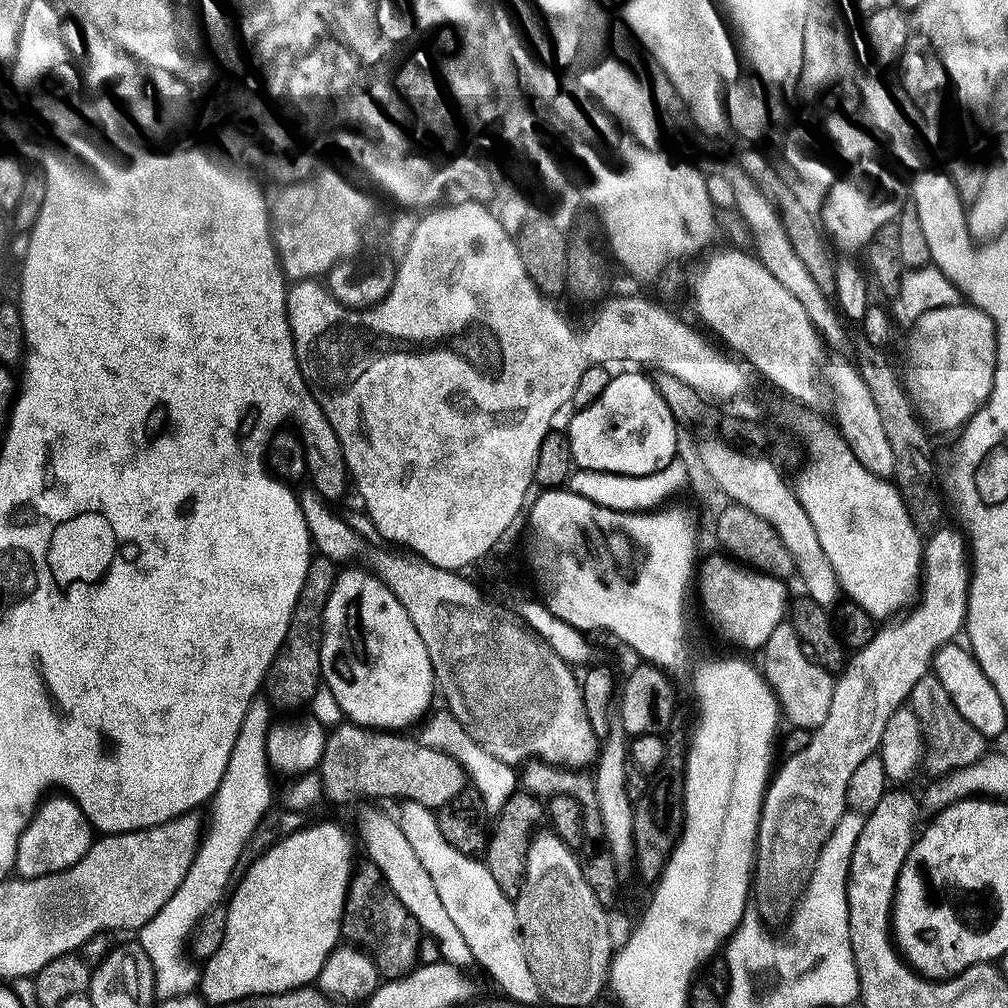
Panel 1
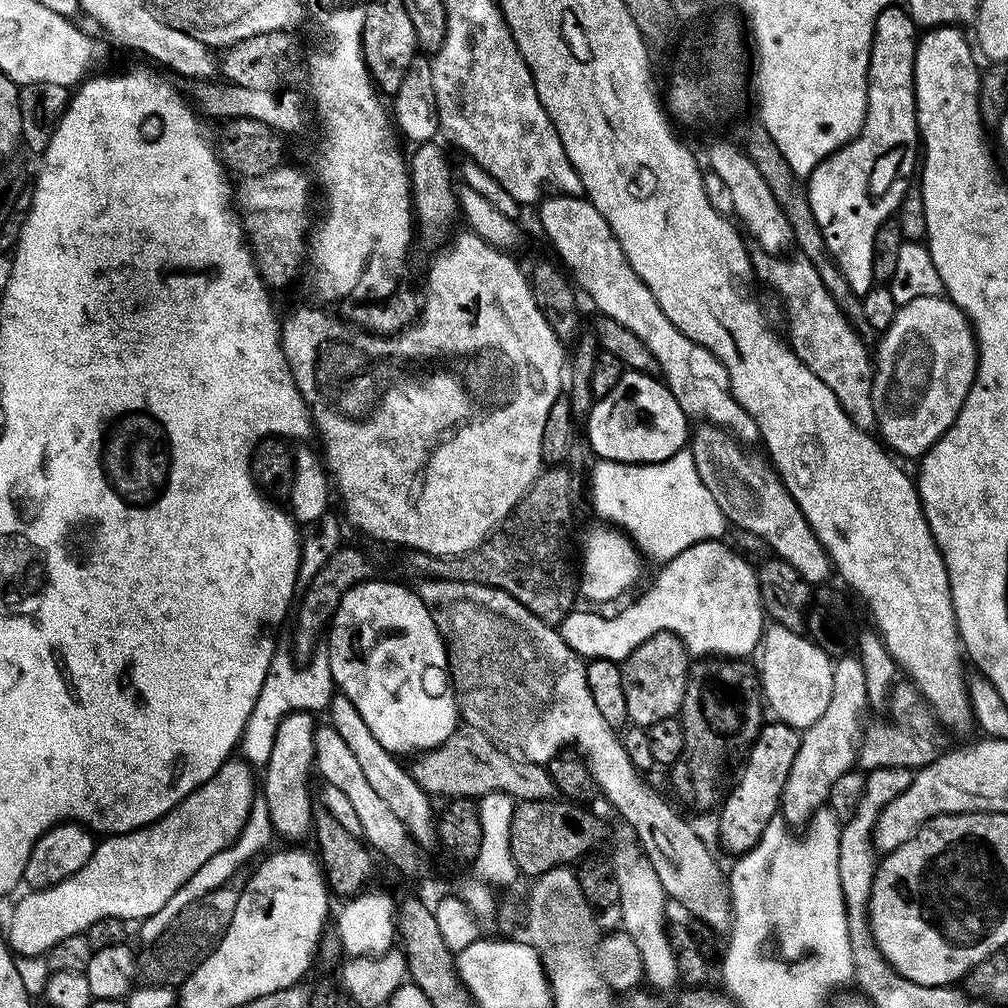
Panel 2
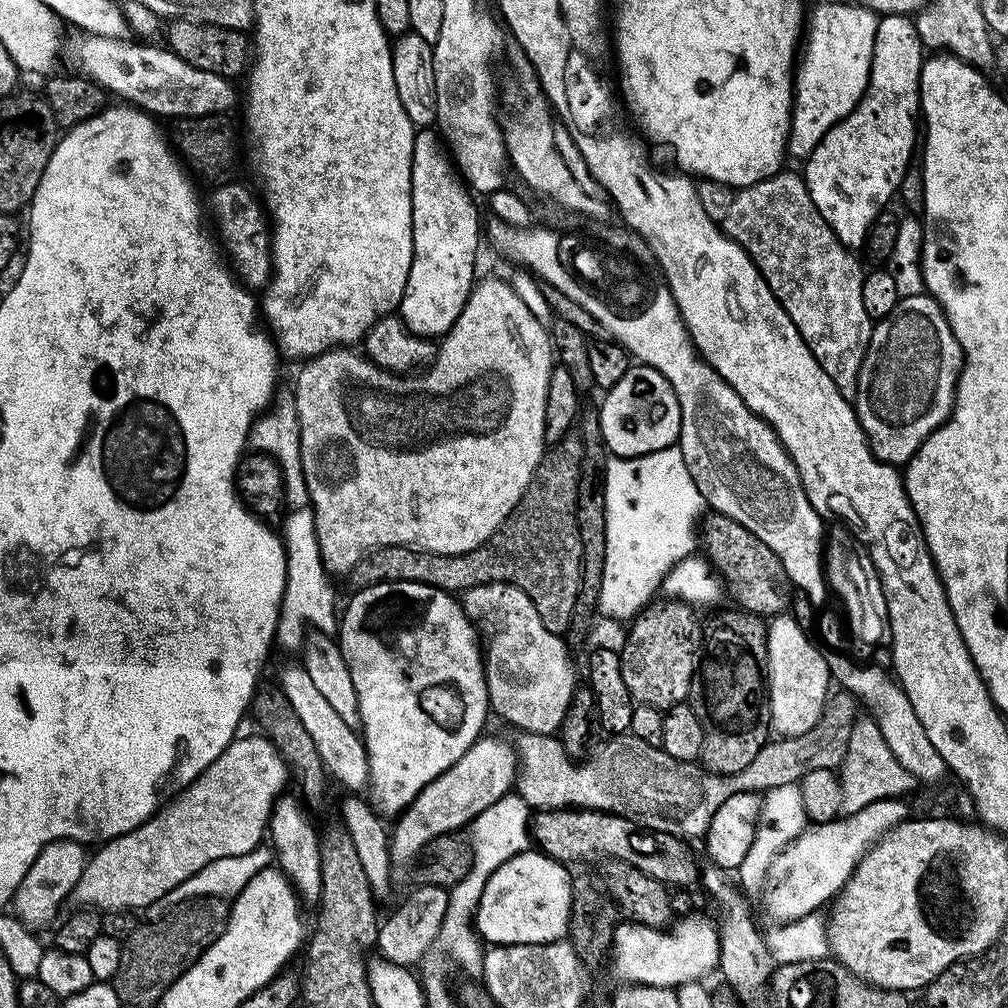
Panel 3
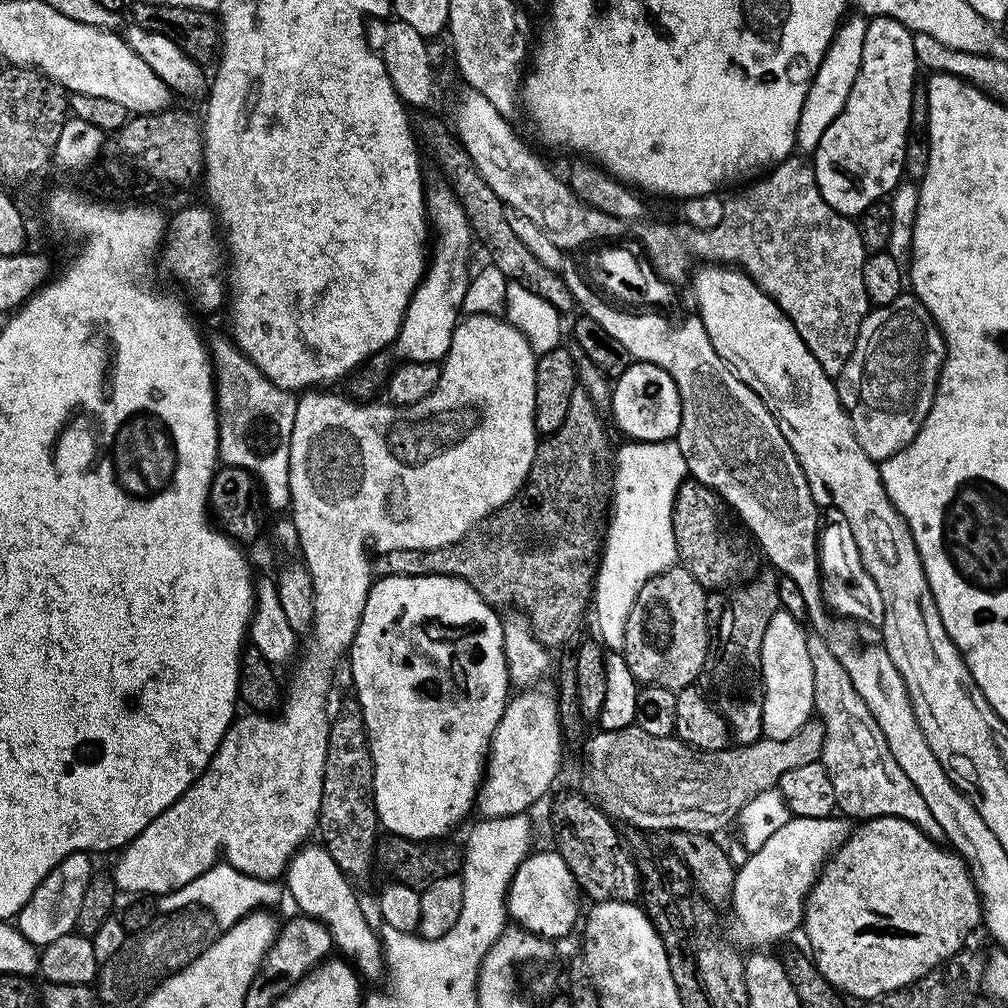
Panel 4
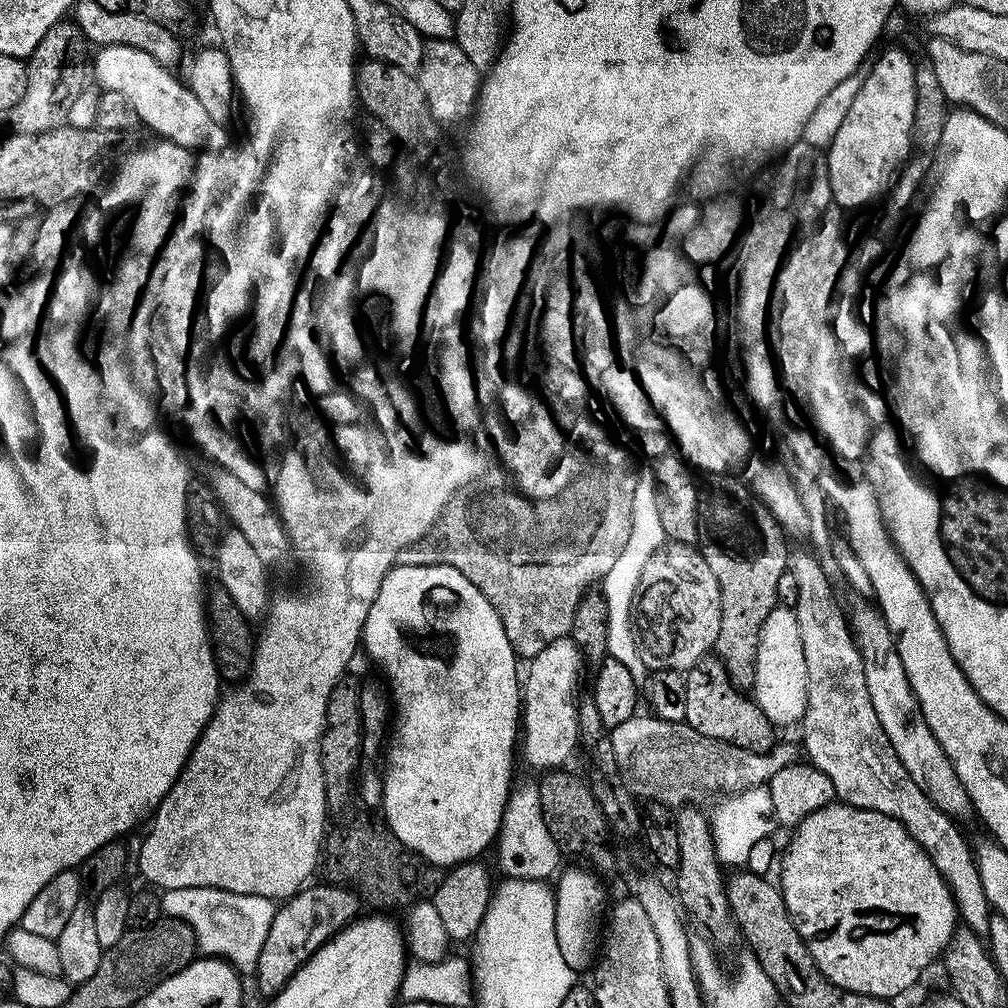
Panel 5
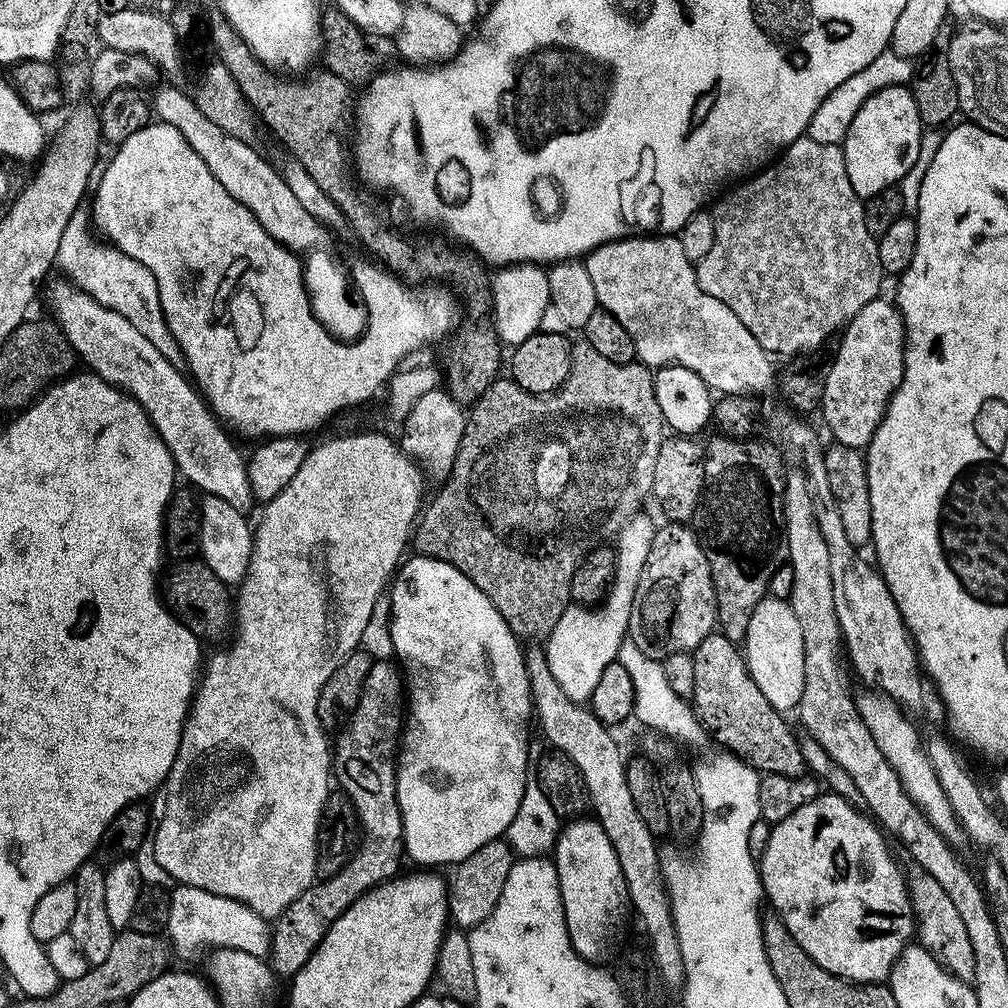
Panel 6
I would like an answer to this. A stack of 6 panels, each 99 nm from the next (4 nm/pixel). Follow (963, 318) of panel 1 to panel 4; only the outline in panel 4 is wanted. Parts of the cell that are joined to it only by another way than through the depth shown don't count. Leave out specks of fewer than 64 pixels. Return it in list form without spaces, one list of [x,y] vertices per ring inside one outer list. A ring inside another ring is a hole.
[[[901,294],[894,298],[894,302],[873,307],[864,317],[852,357],[839,377],[838,387],[840,401],[852,423],[854,438],[858,438],[858,446],[862,446],[871,460],[889,460],[918,434],[921,422],[936,397],[936,384],[940,380],[945,351],[940,327],[934,322],[930,310],[926,310],[924,303],[914,294]]]

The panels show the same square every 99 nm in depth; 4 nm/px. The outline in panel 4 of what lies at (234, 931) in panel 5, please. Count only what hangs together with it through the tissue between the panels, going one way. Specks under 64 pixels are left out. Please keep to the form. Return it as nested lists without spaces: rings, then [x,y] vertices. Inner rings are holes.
[[[221,862],[210,870],[206,870],[198,878],[194,878],[194,882],[186,882],[186,886],[164,893],[159,897],[158,904],[168,914],[175,914],[193,906],[202,908],[216,919],[221,929],[226,929],[234,927],[243,916],[249,916],[261,906],[268,906],[264,904],[278,903],[280,892],[282,896],[281,885],[280,888],[278,885],[276,880],[263,880],[257,876],[239,872],[237,868],[231,868],[229,864]]]

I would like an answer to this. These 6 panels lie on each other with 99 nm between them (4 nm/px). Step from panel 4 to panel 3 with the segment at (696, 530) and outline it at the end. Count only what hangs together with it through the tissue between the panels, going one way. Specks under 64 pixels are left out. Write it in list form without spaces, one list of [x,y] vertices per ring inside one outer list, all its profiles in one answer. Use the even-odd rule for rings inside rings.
[[[708,514],[702,520],[703,555],[716,575],[723,581],[727,595],[737,600],[743,611],[753,616],[771,618],[789,611],[794,587],[788,580],[782,562],[758,534],[750,534],[746,526],[734,522],[734,518],[719,514]]]

